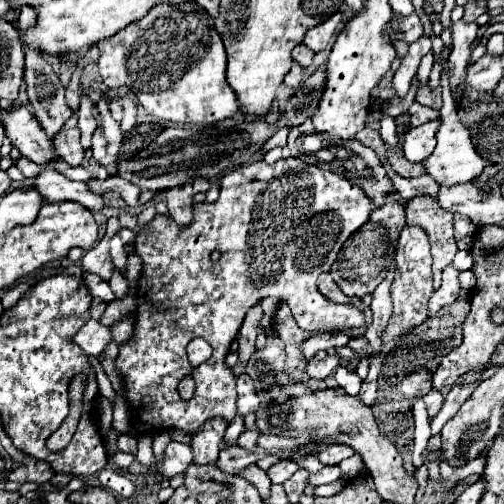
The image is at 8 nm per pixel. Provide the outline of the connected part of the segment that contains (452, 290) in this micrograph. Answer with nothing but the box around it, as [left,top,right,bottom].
[429,264,461,316]

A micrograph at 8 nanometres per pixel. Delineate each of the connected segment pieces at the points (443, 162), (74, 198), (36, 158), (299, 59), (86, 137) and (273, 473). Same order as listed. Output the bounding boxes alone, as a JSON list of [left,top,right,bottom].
[[423,62,487,186],[33,168,105,212],[1,106,59,168],[293,44,315,68],[79,96,97,150],[267,460,299,484]]

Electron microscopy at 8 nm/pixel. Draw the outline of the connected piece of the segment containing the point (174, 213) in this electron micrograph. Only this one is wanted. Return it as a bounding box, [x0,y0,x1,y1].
[165,178,211,226]

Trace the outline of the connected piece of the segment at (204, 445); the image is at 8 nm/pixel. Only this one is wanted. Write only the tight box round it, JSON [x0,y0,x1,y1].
[191,418,229,464]

